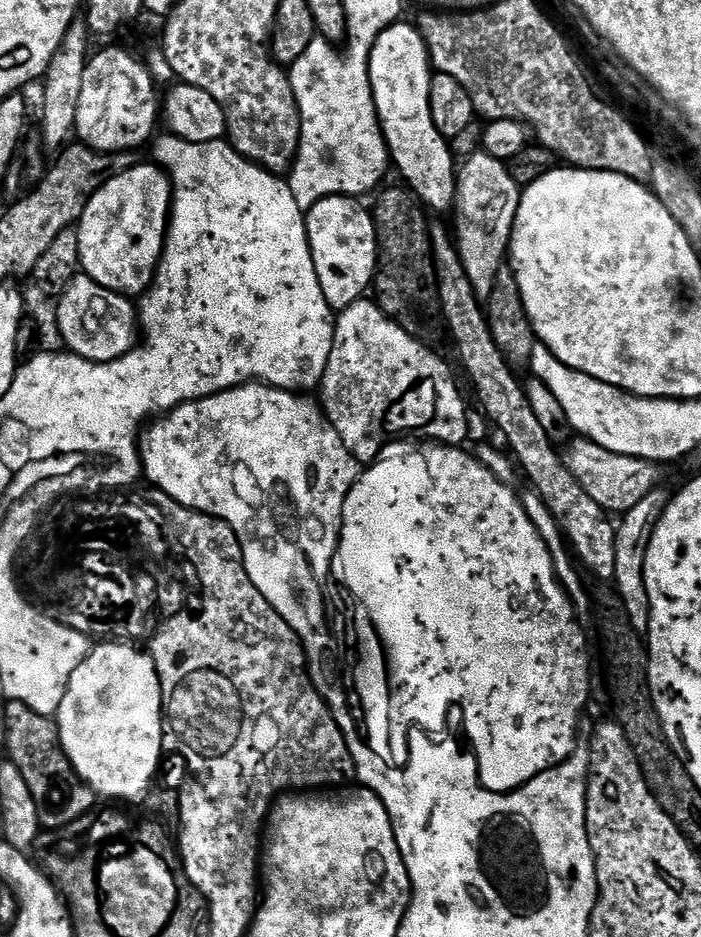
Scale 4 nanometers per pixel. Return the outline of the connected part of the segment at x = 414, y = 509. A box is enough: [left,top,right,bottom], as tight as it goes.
[334,442,592,792]

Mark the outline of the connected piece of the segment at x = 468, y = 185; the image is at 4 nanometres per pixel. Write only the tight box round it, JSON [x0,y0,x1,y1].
[454,152,521,302]

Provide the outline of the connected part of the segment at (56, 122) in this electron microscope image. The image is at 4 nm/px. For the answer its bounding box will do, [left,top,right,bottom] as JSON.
[39,18,90,149]

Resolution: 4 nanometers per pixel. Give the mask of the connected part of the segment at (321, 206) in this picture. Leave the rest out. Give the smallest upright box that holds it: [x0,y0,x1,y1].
[306,196,376,310]

